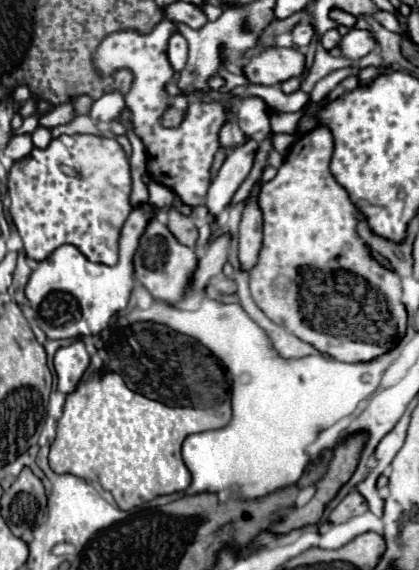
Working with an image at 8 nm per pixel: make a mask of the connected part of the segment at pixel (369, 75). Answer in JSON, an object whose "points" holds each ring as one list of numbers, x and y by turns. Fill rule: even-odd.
{"points":[[368,66,368,68,360,70,360,74,358,74,358,86,368,86,368,84,372,84,378,76,380,76,380,70,374,68,374,66]]}

